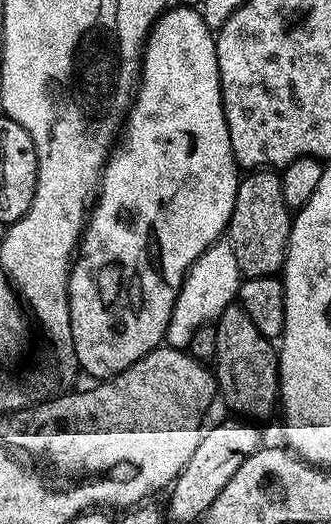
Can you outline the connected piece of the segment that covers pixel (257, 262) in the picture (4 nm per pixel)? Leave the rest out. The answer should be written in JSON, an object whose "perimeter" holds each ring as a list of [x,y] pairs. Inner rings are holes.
{"perimeter":[[[255,169],[240,178],[231,224],[225,232],[237,257],[240,276],[252,279],[282,272],[287,261],[287,246],[291,244],[292,222],[292,208],[287,207],[281,197],[281,181],[274,170]]]}

